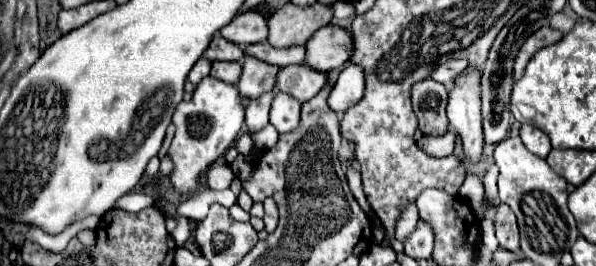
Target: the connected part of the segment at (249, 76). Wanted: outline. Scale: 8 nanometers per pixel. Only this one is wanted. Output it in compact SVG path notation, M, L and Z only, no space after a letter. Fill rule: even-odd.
M245 58L243 62L243 74L237 82L237 88L239 88L239 94L243 98L259 98L261 94L269 92L271 88L275 88L275 76L277 76L279 68L267 64L267 62L261 62L261 60L255 60L255 58Z

